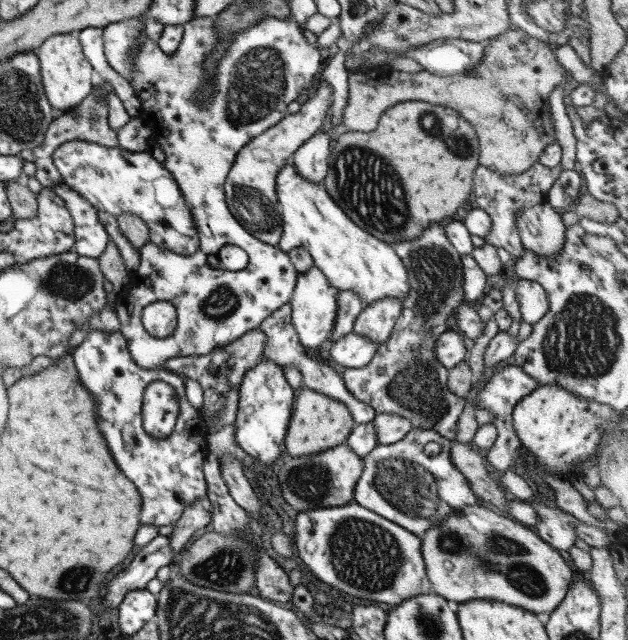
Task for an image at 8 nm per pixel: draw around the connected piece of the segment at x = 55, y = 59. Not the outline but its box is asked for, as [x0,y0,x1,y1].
[33,34,96,114]

